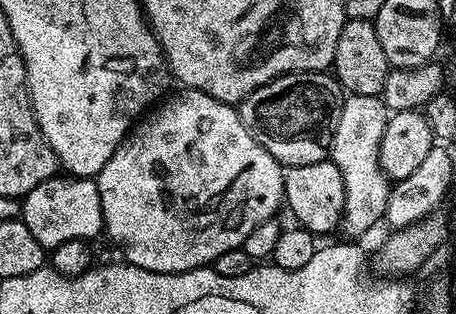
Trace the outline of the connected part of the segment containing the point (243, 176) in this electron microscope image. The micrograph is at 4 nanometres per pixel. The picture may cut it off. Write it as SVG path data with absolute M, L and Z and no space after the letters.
M184 89L181 92L181 95L174 96L172 100L169 98L163 104L165 107L161 111L153 110L147 118L137 122L128 138L123 139L118 145L114 157L110 157L110 161L106 161L100 174L95 176L98 193L102 201L106 235L109 235L120 246L120 251L124 254L121 256L127 262L142 269L150 269L154 273L182 273L195 267L215 264L216 259L222 257L222 253L243 248L246 237L253 233L254 229L258 229L258 225L262 225L262 221L277 218L278 212L276 210L285 206L285 168L270 153L266 153L266 149L262 149L262 145L258 145L258 141L254 141L250 129L246 129L246 125L242 125L239 110L233 104L218 101L201 91Z

